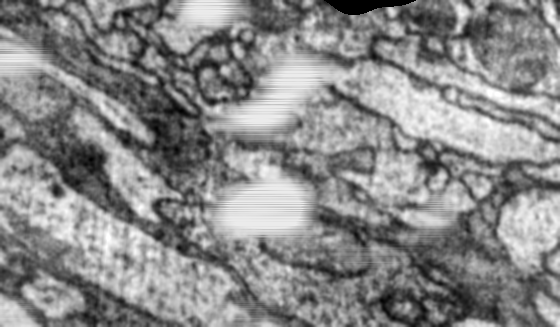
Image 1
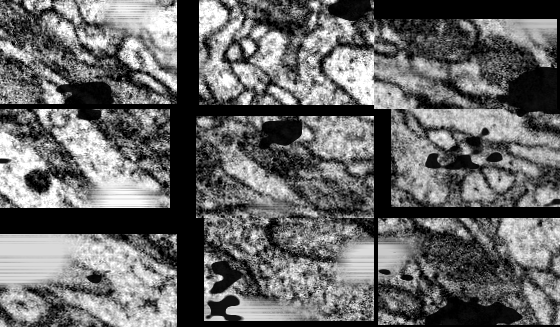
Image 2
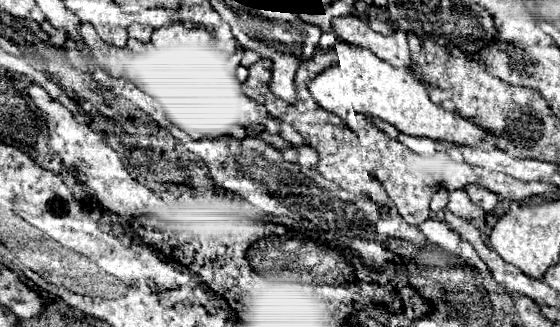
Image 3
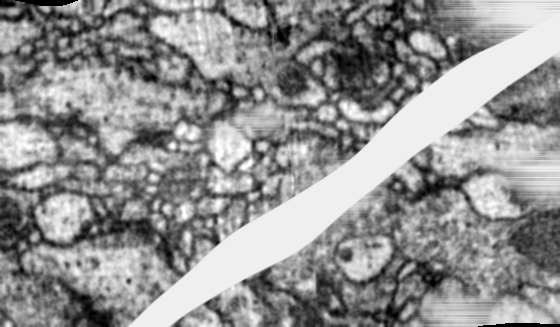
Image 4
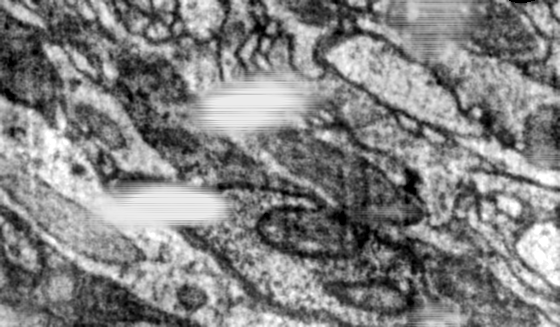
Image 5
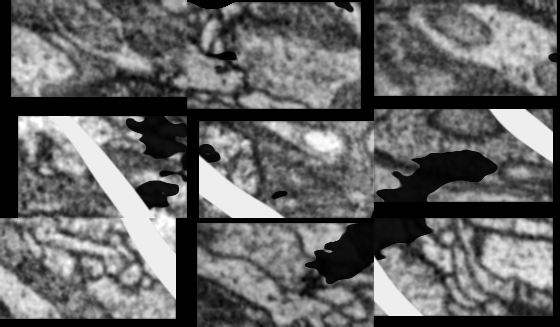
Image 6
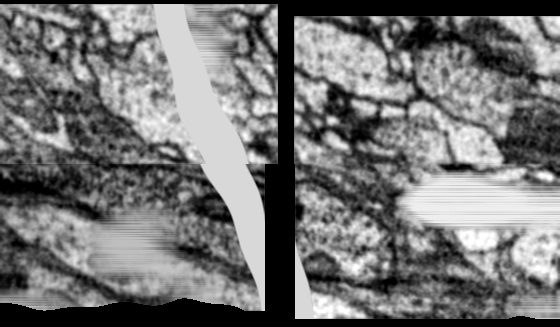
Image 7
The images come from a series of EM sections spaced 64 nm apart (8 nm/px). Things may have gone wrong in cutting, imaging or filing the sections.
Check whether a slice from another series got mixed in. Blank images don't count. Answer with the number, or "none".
4

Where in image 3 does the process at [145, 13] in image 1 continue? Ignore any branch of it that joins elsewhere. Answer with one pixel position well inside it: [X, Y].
[141, 32]

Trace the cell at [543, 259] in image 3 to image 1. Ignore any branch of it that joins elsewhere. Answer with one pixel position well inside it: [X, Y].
[532, 224]

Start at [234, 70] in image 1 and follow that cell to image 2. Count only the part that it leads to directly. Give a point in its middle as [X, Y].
[251, 76]

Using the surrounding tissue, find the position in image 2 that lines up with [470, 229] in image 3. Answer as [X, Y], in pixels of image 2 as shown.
[477, 224]

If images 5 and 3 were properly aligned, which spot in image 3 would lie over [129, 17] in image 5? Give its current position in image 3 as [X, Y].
[101, 52]

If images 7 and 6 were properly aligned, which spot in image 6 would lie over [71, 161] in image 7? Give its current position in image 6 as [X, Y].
[126, 70]

